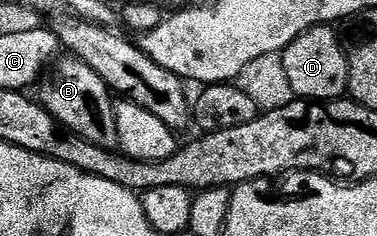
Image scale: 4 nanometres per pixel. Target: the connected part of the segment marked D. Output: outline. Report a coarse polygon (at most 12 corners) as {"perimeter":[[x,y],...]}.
{"perimeter":[[334,25],[283,51],[296,99],[347,94],[347,50]]}

